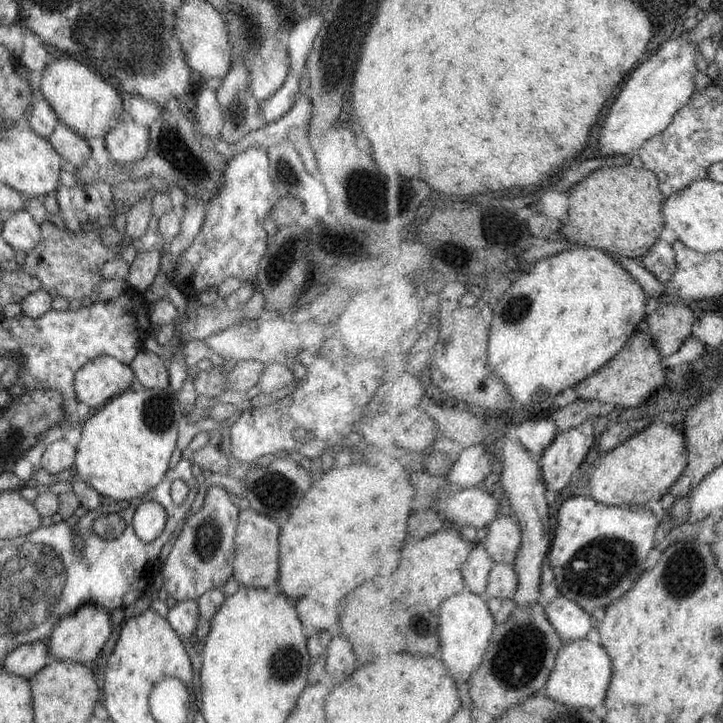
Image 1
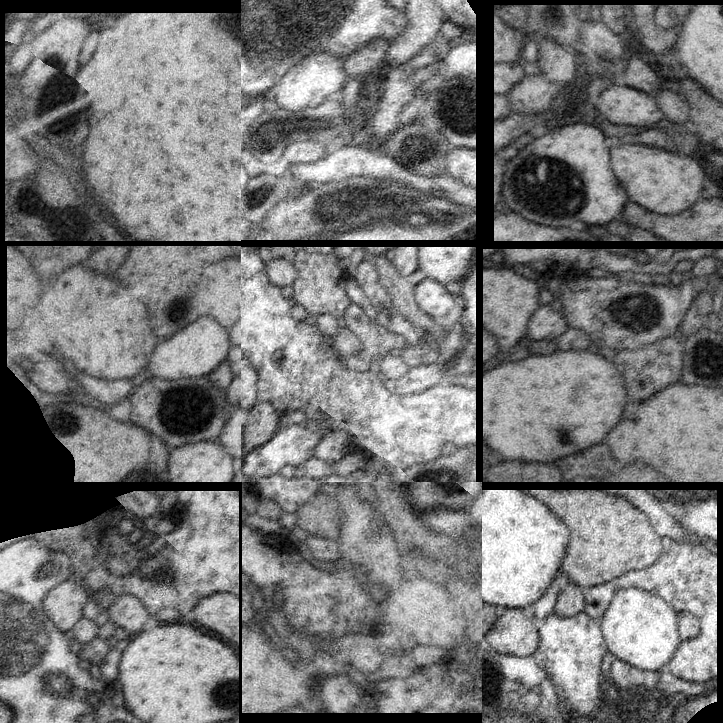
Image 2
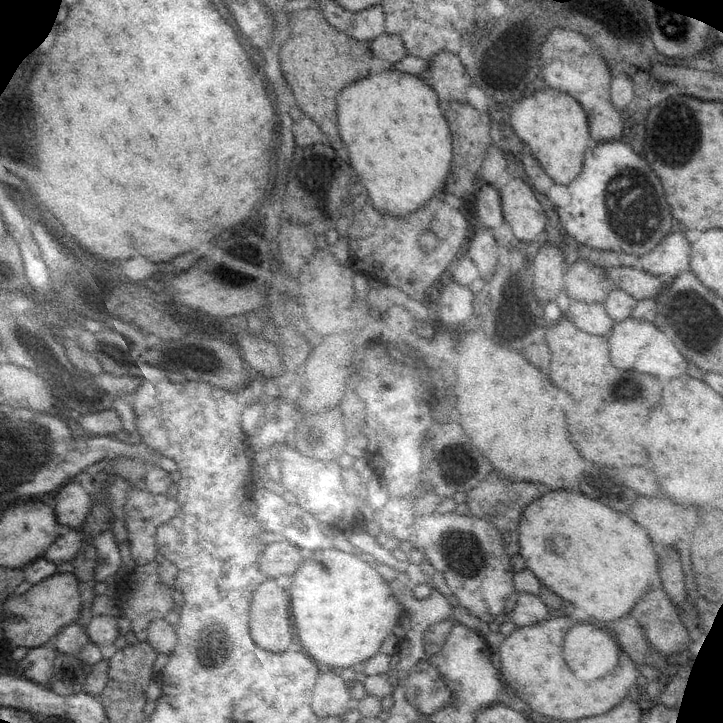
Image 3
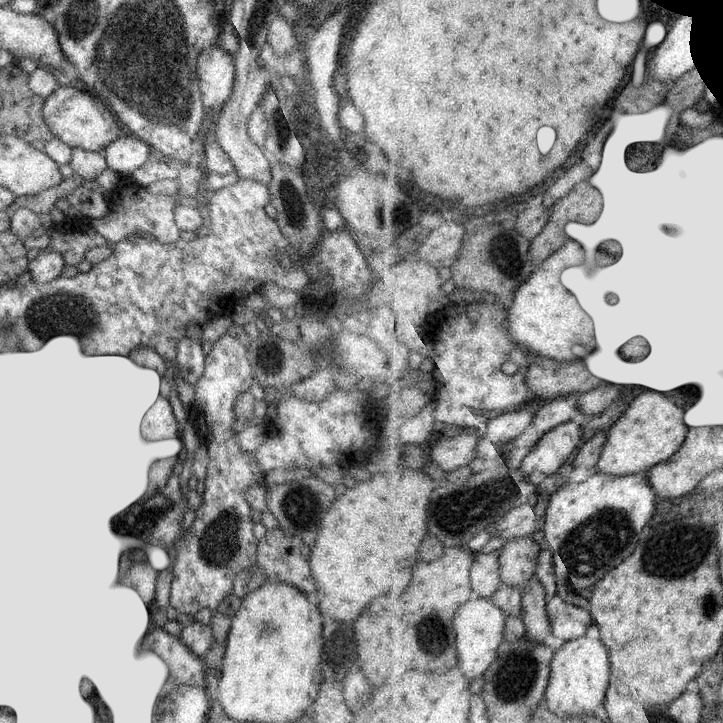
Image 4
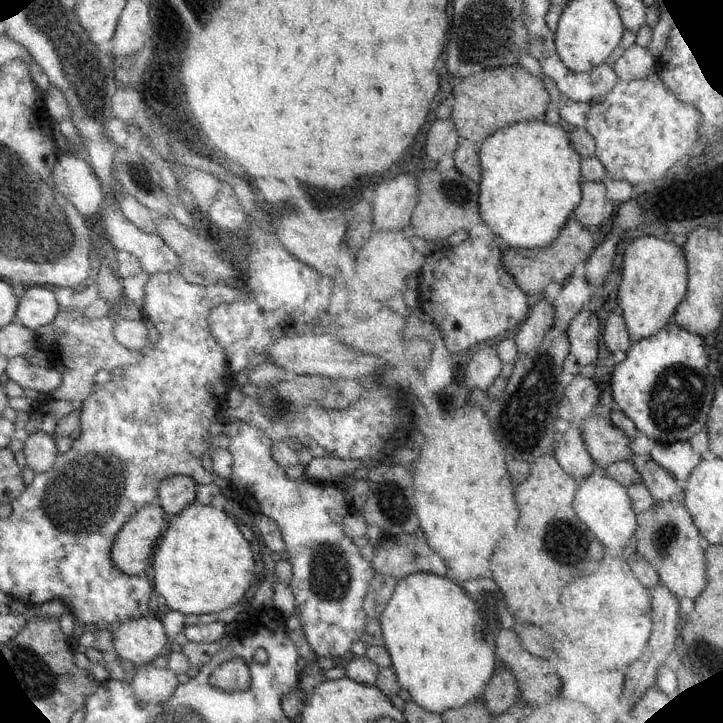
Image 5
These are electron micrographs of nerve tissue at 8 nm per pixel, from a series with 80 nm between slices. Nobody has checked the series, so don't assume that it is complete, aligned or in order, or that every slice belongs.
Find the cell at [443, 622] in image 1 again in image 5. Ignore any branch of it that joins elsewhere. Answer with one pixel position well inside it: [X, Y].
[604, 504]

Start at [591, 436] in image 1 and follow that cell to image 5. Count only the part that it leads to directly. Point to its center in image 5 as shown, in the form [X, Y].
[585, 332]

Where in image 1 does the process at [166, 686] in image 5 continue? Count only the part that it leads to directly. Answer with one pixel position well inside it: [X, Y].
[10, 517]

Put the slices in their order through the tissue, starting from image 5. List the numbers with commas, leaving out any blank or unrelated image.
5, 4, 3, 2, 1

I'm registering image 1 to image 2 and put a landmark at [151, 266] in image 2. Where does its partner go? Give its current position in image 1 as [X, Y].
[369, 632]

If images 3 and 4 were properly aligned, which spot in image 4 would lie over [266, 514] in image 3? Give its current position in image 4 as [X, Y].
[184, 337]

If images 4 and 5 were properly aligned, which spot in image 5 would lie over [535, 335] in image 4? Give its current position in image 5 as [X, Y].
[507, 242]

